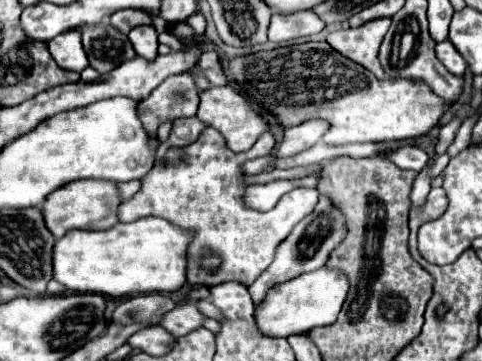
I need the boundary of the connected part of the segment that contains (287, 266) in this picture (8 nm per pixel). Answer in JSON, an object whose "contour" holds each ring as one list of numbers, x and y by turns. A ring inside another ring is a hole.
{"contour":[[320,196,320,202,316,204,314,212,308,214,294,230,292,234,286,238,286,242,282,242,282,246,278,248,276,252,276,260,272,262,272,266,248,288,250,290,250,296,254,300,254,306,260,306,262,300,266,298,268,290,280,282,288,282,300,274,306,274,306,272,312,272,312,270,318,270,322,268,328,258,330,258,330,252,338,246,338,242,344,240,346,236,346,218,344,214,338,210,338,206,328,198,328,196]]}

